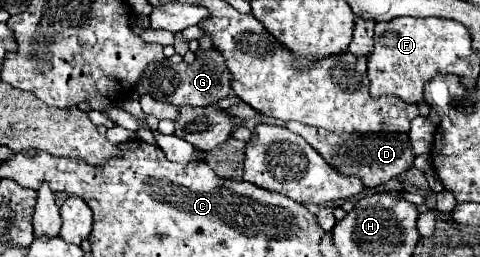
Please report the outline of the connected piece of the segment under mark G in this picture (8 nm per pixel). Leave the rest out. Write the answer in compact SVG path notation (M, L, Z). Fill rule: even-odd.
M209 48L209 50L199 50L195 62L187 64L171 64L169 70L163 64L151 64L139 84L135 86L137 94L151 94L157 100L169 102L173 106L209 106L209 104L217 104L219 100L223 100L225 96L233 94L231 88L231 72L225 64L225 58L221 56L221 52L217 52L217 48ZM157 74L157 76L155 76Z

